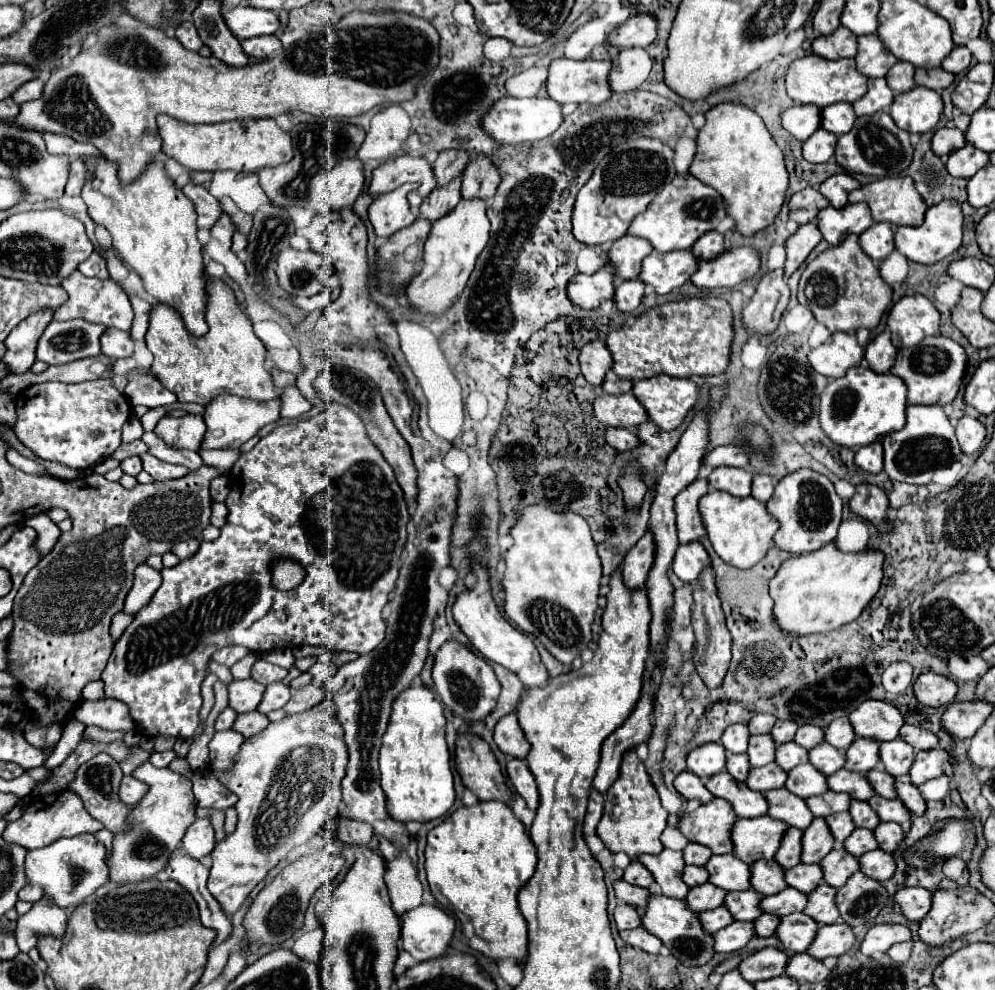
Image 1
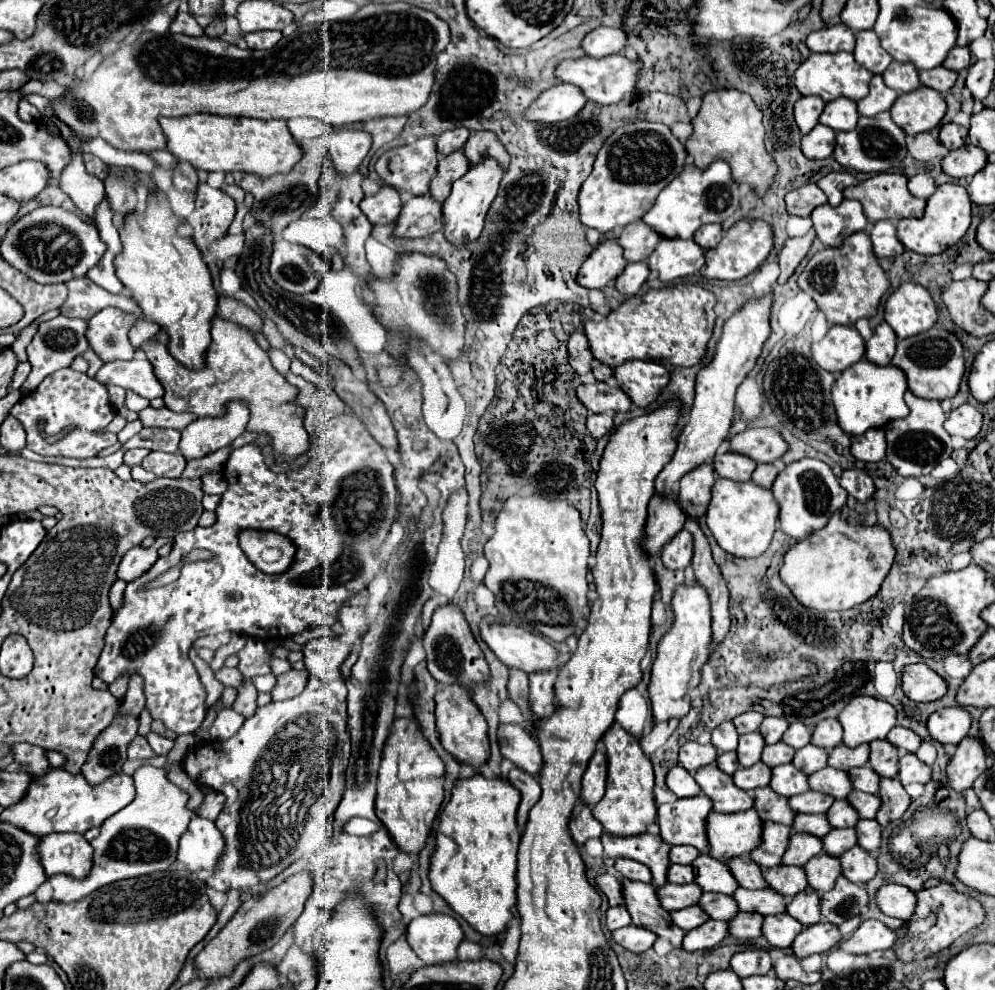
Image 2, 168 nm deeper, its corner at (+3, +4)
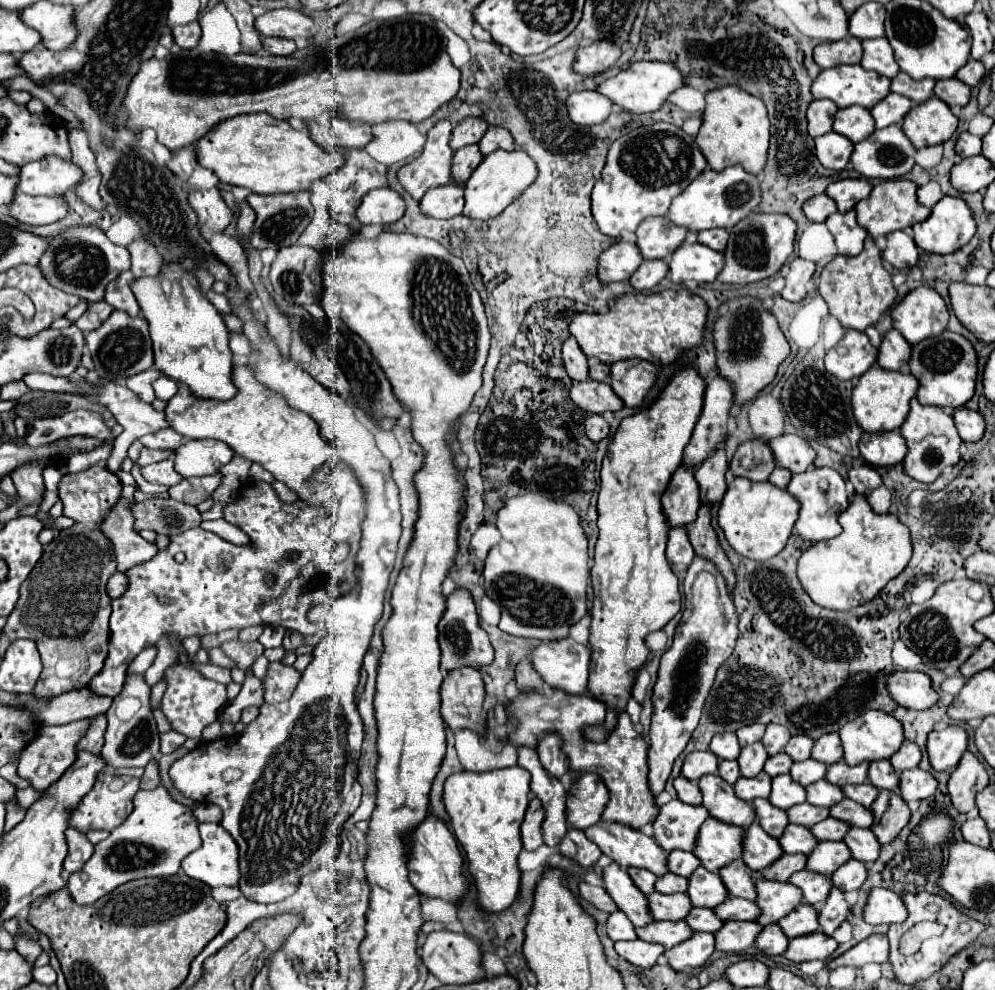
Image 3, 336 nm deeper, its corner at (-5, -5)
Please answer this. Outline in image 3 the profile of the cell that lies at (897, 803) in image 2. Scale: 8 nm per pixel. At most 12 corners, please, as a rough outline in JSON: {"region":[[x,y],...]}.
{"region":[[882,790],[870,830],[892,842],[910,820],[906,802]]}

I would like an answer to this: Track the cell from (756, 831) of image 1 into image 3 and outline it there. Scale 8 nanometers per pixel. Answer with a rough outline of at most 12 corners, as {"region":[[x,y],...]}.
{"region":[[716,818],[700,826],[692,854],[710,872],[742,856],[744,830]]}

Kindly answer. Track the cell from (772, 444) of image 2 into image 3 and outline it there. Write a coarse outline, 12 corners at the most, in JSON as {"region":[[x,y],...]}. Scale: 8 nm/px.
{"region":[[798,434],[772,438],[776,464],[794,474],[814,466],[816,450]]}

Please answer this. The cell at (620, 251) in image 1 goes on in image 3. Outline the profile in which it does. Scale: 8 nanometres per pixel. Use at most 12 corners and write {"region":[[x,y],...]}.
{"region":[[666,216],[646,218],[636,244],[646,260],[666,260],[688,230]]}

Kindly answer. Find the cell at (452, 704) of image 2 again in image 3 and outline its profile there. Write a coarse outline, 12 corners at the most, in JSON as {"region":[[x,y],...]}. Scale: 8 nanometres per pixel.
{"region":[[476,668],[450,670],[440,688],[450,728],[484,734],[484,682]]}

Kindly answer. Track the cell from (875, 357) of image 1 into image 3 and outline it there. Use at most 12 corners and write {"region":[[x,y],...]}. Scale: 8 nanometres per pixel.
{"region":[[890,330],[878,348],[878,364],[900,370],[912,346]]}

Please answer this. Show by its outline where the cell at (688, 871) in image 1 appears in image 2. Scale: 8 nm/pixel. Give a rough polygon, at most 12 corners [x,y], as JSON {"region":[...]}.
{"region":[[670,865],[670,883],[694,883],[692,865]]}

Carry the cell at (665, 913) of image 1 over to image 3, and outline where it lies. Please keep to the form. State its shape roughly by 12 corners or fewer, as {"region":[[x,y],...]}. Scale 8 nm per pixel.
{"region":[[616,862],[602,870],[604,890],[634,926],[652,922],[646,896]]}

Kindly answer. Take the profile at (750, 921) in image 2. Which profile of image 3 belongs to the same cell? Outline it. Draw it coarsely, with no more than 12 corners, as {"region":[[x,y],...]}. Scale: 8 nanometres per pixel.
{"region":[[724,922],[716,950],[740,954],[754,944],[756,922]]}

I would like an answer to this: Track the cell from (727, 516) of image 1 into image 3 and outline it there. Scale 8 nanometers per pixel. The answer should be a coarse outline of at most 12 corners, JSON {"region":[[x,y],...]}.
{"region":[[734,478],[718,524],[732,548],[774,558],[800,504],[770,482]]}

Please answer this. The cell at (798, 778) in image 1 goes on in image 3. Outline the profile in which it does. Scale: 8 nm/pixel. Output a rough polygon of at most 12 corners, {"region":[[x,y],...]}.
{"region":[[790,774],[772,778],[768,798],[788,810],[806,802],[806,790]]}

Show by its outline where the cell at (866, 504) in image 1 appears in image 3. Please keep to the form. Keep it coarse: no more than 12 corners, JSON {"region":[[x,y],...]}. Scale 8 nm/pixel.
{"region":[[858,464],[848,480],[858,494],[868,494],[882,484],[870,464]]}

